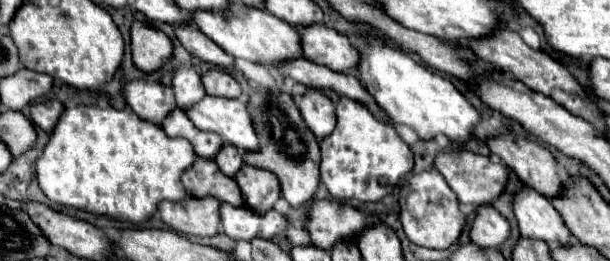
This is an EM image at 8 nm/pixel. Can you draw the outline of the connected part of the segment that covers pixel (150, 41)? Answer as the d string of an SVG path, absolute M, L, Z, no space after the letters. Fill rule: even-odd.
M142 22L132 24L132 60L142 72L160 70L172 58L172 50L174 46L162 30Z

